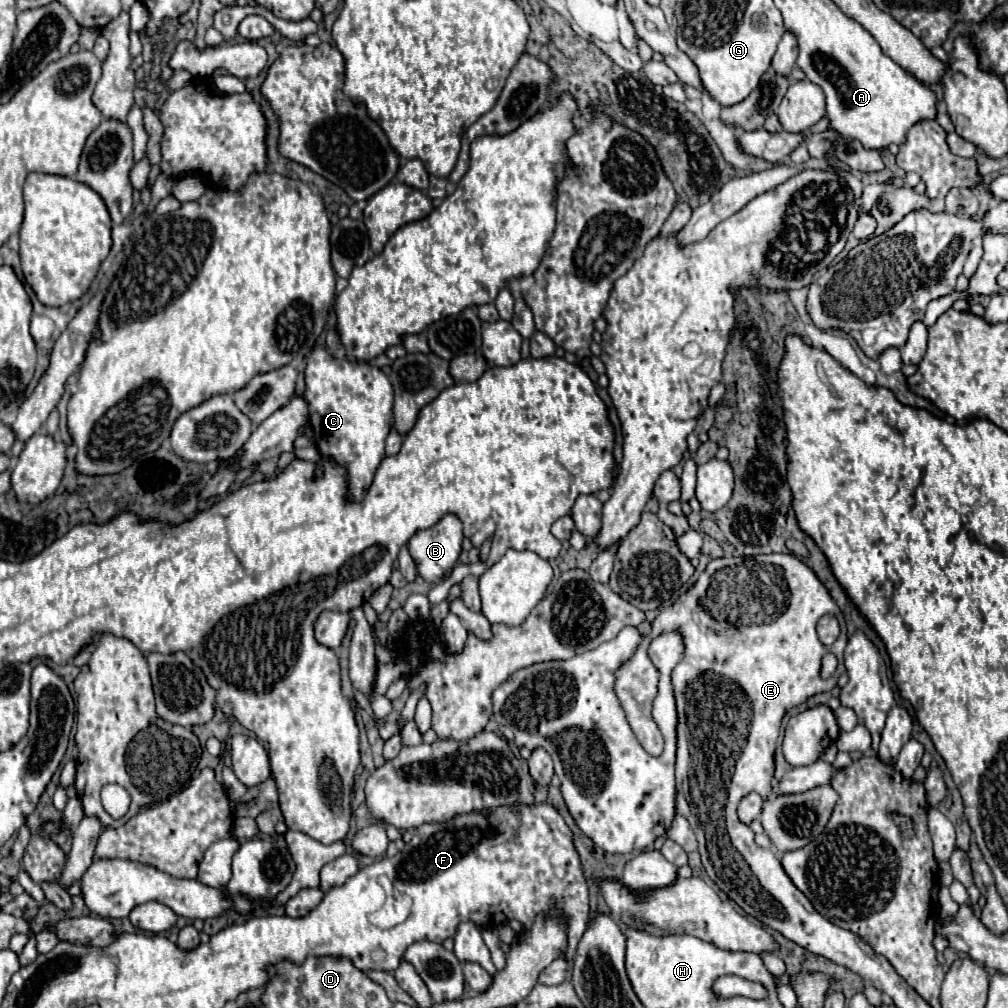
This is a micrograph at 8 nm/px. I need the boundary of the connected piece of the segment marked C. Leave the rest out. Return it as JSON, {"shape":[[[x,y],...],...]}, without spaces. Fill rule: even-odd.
{"shape":[[[316,348],[306,364],[304,396],[310,404],[310,426],[318,452],[346,466],[348,488],[360,500],[384,458],[384,442],[394,422],[390,380],[376,366],[354,364],[342,352],[334,358],[326,348]]]}

